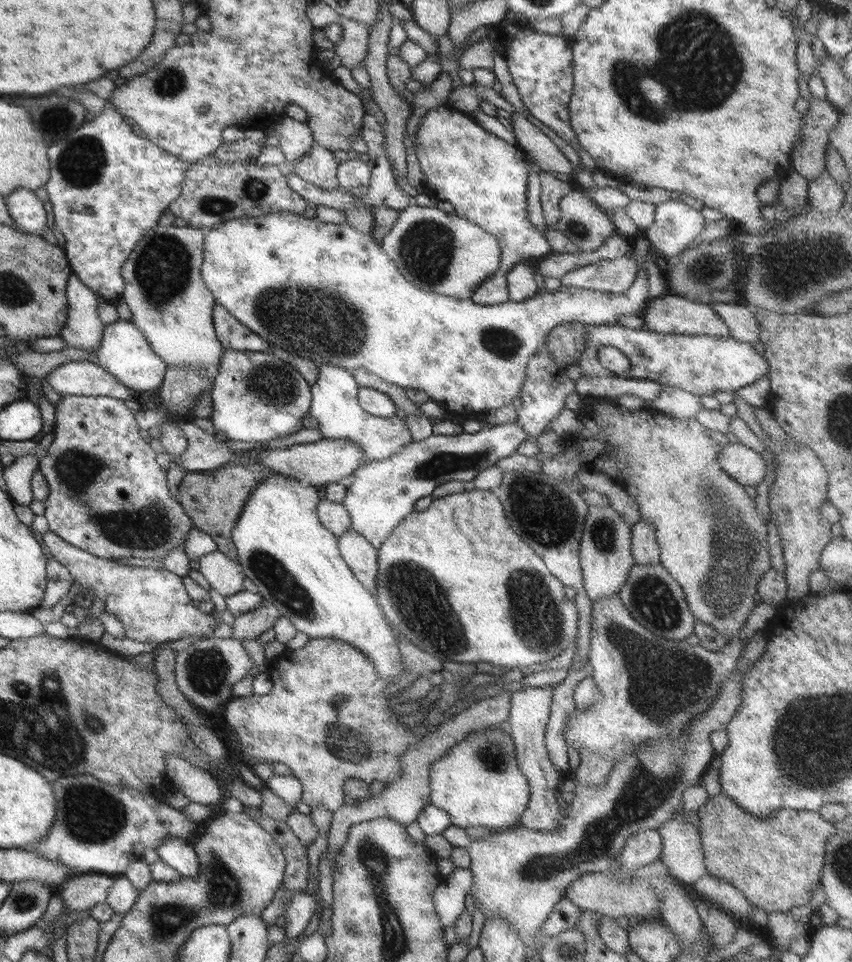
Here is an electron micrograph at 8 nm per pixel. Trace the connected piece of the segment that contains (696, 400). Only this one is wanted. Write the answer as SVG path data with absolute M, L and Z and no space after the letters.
M662 386L662 388L660 396L652 400L651 409L654 411L686 422L693 420L703 409L699 396L675 386Z

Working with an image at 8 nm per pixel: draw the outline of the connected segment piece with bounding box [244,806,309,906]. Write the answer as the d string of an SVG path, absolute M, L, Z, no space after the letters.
M244 807L244 812L248 812L251 818L256 820L256 824L260 825L278 844L282 847L285 859L287 860L285 866L284 886L287 888L285 892L284 906L290 906L291 898L300 891L305 891L306 875L308 872L308 857L307 846L292 832L292 829L285 821L272 820L269 816L261 814L259 807Z

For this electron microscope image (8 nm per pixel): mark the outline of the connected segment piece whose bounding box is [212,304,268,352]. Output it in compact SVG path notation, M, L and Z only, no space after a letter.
M215 304L212 313L214 328L221 345L237 351L265 352L267 342L236 320L223 306Z

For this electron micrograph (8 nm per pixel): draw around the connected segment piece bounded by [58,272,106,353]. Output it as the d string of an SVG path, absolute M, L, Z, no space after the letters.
M76 273L67 278L68 320L60 337L68 347L94 353L101 345L105 322L99 317L99 296Z

